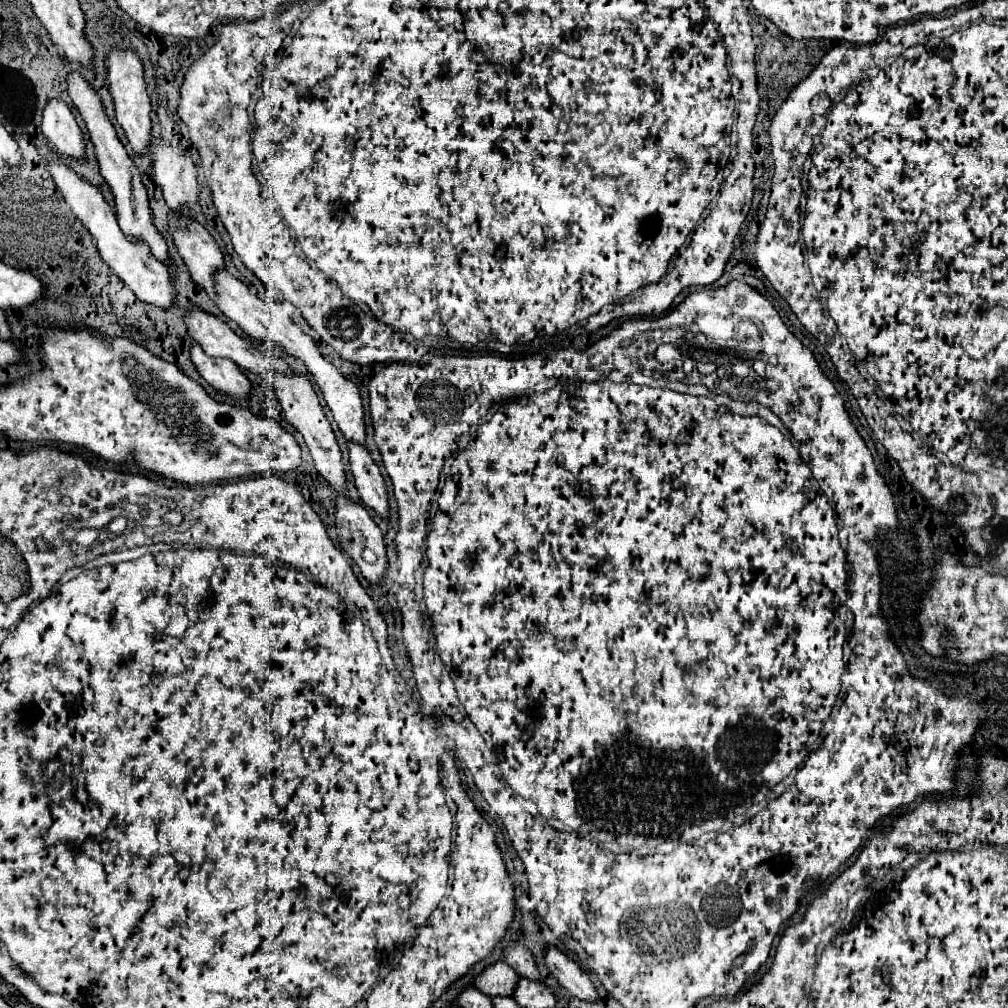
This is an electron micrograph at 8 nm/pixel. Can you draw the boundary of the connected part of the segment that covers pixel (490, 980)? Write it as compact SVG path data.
M503 961L487 967L475 979L475 987L489 997L511 997L511 993L515 993L517 983L519 975Z

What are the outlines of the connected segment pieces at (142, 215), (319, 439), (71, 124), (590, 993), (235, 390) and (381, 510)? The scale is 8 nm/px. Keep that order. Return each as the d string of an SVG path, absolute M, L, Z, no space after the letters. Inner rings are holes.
M75 71L67 77L67 83L69 83L69 95L75 103L75 107L79 109L81 117L85 119L87 123L87 129L91 133L91 141L95 145L95 155L97 155L97 161L99 161L99 169L101 169L101 175L105 177L105 181L109 183L113 195L115 195L115 213L117 213L117 221L119 221L119 227L123 229L123 233L133 241L133 243L145 243L151 251L151 255L161 261L169 273L175 271L173 267L173 259L169 259L169 253L167 253L167 243L163 239L163 235L155 229L153 225L153 217L151 217L151 209L149 209L149 199L147 199L147 189L145 185L141 183L141 177L139 177L139 171L137 167L133 165L133 161L129 159L125 147L121 145L121 141L117 139L117 133L97 97L97 93L93 91L93 87Z
M271 371L263 379L273 387L275 395L277 395L281 407L283 407L283 413L285 413L287 421L303 435L319 475L337 493L347 493L347 475L345 475L345 467L343 467L343 461L341 461L341 451L339 451L337 439L333 435L333 429L331 429L329 421L325 419L325 413L323 413L323 409L321 409L321 405L317 401L317 395L315 395L315 391L311 387L309 377L307 375L297 375L297 373L293 373L293 377L287 377L287 375Z
M53 99L47 103L43 111L43 123L41 123L43 135L47 141L63 155L73 157L77 161L87 161L85 157L85 141L83 133L71 113L71 109L59 101Z
M547 947L545 965L573 997L581 1001L589 1001L589 1003L597 1001L597 989L591 983L589 975L565 953L561 953L557 947Z
M199 345L191 347L191 361L195 363L199 375L219 393L233 397L233 399L247 399L251 391L249 379L243 375L241 369L233 361L227 359L213 359L203 353Z
M349 445L349 463L355 477L355 487L363 499L363 503L377 511L385 521L389 519L389 497L383 475L379 467L373 463L367 449L361 445Z

